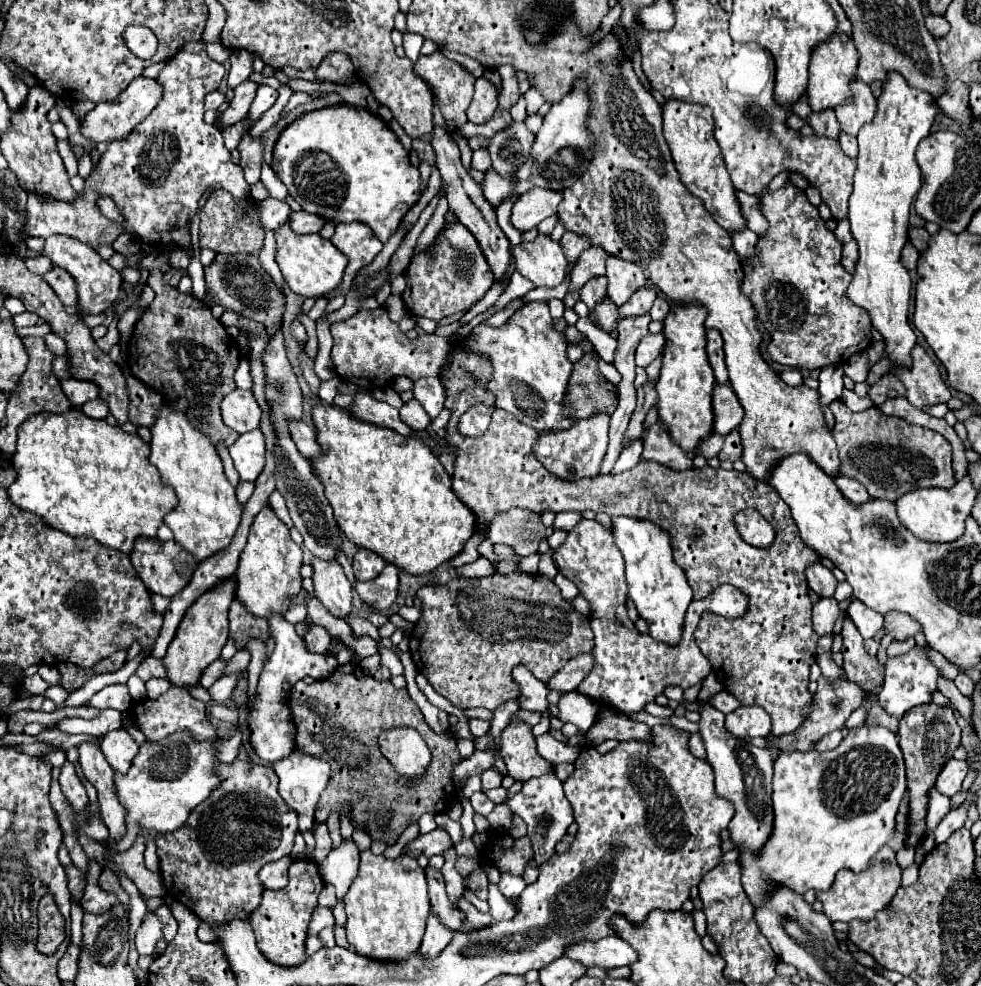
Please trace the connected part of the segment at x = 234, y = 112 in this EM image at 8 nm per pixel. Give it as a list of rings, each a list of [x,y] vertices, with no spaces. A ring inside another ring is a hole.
[[[244,81],[240,83],[236,89],[234,89],[234,99],[232,103],[228,105],[228,109],[220,115],[220,123],[222,127],[228,127],[232,123],[238,123],[242,121],[246,115],[248,115],[248,109],[252,105],[252,99],[256,95],[256,89],[258,85],[254,81]]]

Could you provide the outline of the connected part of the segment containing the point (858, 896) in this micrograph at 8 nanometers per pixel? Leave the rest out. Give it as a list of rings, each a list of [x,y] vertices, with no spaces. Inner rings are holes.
[[[882,847],[876,855],[874,855],[874,865],[870,861],[870,867],[862,873],[852,873],[842,869],[836,879],[834,885],[826,891],[826,893],[816,893],[816,899],[822,901],[824,905],[824,915],[834,923],[834,921],[852,921],[852,919],[862,919],[868,921],[872,919],[878,911],[882,911],[894,897],[896,889],[900,887],[900,867],[896,865],[896,857],[894,851],[890,847]]]

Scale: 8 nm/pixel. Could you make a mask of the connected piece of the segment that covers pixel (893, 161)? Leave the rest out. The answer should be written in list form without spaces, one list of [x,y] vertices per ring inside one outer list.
[[[890,73],[888,81],[882,87],[882,95],[878,99],[878,111],[876,111],[874,121],[864,125],[858,133],[860,153],[856,157],[858,169],[854,175],[854,191],[852,191],[850,201],[848,201],[848,221],[850,221],[850,233],[858,243],[860,257],[856,261],[854,279],[846,289],[846,297],[850,301],[854,301],[854,305],[866,309],[866,313],[870,317],[870,325],[882,335],[884,355],[890,359],[890,367],[886,371],[888,375],[896,375],[898,367],[904,367],[904,369],[912,367],[910,353],[916,345],[916,335],[908,325],[912,281],[910,281],[906,267],[900,263],[900,251],[902,251],[904,243],[908,241],[910,205],[912,205],[914,195],[918,193],[918,189],[922,185],[920,167],[916,163],[914,153],[916,153],[918,143],[930,133],[930,127],[932,127],[936,113],[938,113],[938,109],[934,105],[934,99],[928,93],[908,87],[908,83],[904,81],[902,75]]]

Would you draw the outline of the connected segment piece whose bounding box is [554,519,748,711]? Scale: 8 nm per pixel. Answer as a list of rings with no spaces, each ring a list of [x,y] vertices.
[[[582,519],[566,537],[566,541],[560,545],[560,549],[554,551],[554,561],[558,563],[558,571],[568,577],[570,581],[576,583],[576,587],[580,589],[580,595],[584,599],[588,599],[592,603],[592,617],[590,617],[590,625],[596,637],[596,645],[592,649],[592,655],[596,659],[594,669],[584,677],[584,681],[578,685],[578,693],[594,699],[600,705],[608,705],[614,707],[618,711],[642,711],[644,705],[648,701],[654,701],[656,695],[660,695],[668,685],[680,685],[680,687],[692,687],[696,683],[700,683],[704,677],[708,677],[712,673],[712,665],[710,661],[702,655],[702,651],[696,645],[694,639],[694,629],[700,621],[700,615],[704,611],[712,611],[718,615],[724,615],[728,619],[740,617],[746,611],[748,599],[746,595],[742,595],[738,589],[734,589],[732,585],[722,585],[718,587],[714,593],[710,593],[706,599],[700,601],[692,601],[686,613],[686,623],[684,623],[684,633],[682,633],[682,643],[678,647],[668,647],[664,643],[654,641],[650,635],[640,635],[634,627],[634,623],[628,619],[626,615],[626,597],[628,597],[628,587],[626,587],[626,579],[624,579],[624,559],[620,549],[614,545],[612,539],[612,531],[602,527],[598,521],[588,521]]]

